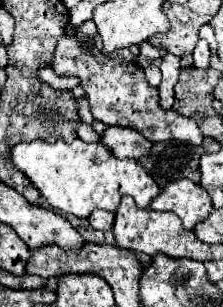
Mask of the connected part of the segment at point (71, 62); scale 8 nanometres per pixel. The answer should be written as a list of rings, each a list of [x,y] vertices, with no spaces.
[[[64,35],[56,45],[56,53],[54,53],[50,67],[54,69],[58,77],[78,77],[80,79],[80,87],[84,89],[84,95],[90,103],[90,111],[96,121],[102,121],[104,125],[120,125],[120,127],[136,129],[150,141],[180,139],[180,141],[188,141],[194,145],[202,143],[202,133],[192,119],[182,117],[172,109],[164,111],[160,107],[158,89],[148,85],[142,67],[138,67],[134,61],[110,59],[106,63],[98,63],[96,59],[92,59],[88,51],[84,51],[78,45],[76,37]]]

